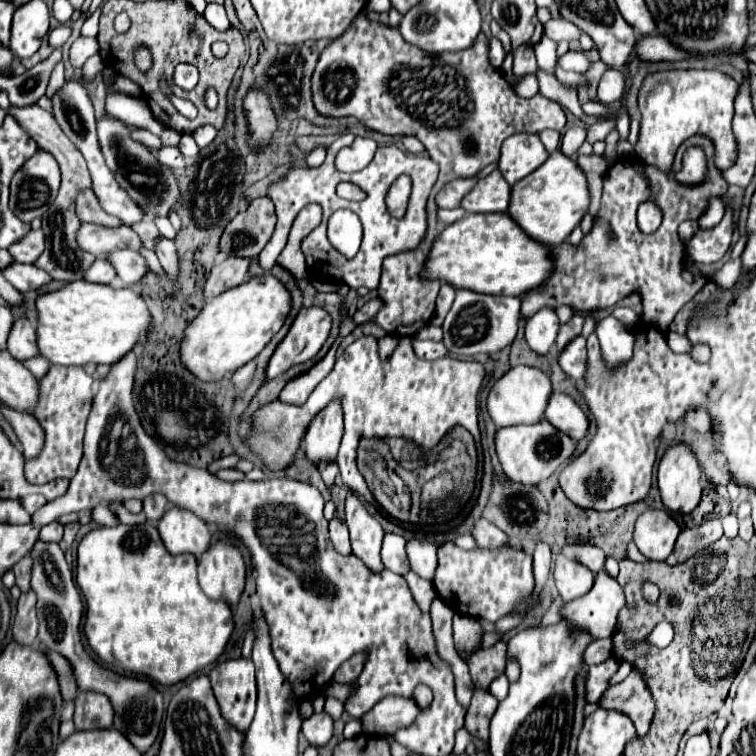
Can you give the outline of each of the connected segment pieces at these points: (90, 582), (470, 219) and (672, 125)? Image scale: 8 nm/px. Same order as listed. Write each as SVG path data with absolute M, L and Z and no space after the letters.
M150 523L146 525L118 525L118 527L100 527L100 529L94 529L90 531L77 548L77 564L76 564L76 578L75 581L80 587L80 591L84 593L84 599L86 599L86 627L84 627L84 633L88 637L88 643L90 647L98 653L98 657L126 673L134 673L138 677L146 677L146 679L154 679L162 685L174 685L178 681L184 681L186 677L194 675L198 669L214 663L222 651L226 649L228 641L230 641L230 635L234 631L234 617L232 617L232 609L226 601L212 601L204 595L204 591L200 589L198 585L198 575L196 575L196 557L190 555L190 553L182 553L182 555L172 555L160 535L158 535L158 529Z
M468 213L460 221L448 225L442 229L442 233L432 243L432 249L428 253L428 259L424 263L424 269L420 271L422 279L428 281L446 281L454 289L470 289L476 293L486 295L522 295L526 289L534 289L534 285L540 285L546 281L544 277L550 277L550 247L526 237L522 229L514 223L514 219L508 213Z
M670 69L656 71L644 77L640 87L640 141L634 145L636 157L656 165L662 171L672 167L680 143L694 135L704 135L714 144L715 165L726 170L735 163L737 143L732 130L736 81L720 71L706 69Z

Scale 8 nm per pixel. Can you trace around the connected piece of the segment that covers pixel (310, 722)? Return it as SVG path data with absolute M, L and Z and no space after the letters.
M314 713L312 717L302 721L302 733L310 741L310 745L326 745L332 737L332 717L326 713Z

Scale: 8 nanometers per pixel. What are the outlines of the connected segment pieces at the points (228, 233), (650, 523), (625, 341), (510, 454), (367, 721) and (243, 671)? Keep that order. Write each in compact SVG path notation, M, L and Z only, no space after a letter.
M258 197L250 203L248 211L238 213L226 225L220 251L238 253L240 257L256 257L270 241L276 225L274 203L270 197Z
M660 509L644 511L634 527L634 543L650 561L666 561L674 549L680 525Z
M608 315L598 323L596 331L600 339L600 351L608 369L616 369L632 357L634 335L630 327L622 325L618 319Z
M540 419L534 425L512 425L512 427L502 427L494 435L496 443L496 453L498 461L502 465L502 471L516 483L530 483L538 485L540 481L546 481L562 463L566 463L574 449L576 443L566 437L562 431L554 429L546 419Z
M388 695L380 699L368 713L364 713L360 721L362 721L364 733L392 735L404 725L410 725L418 713L420 713L420 707L412 699Z
M232 659L218 663L210 671L212 689L222 717L240 733L252 723L256 709L256 675L252 659Z

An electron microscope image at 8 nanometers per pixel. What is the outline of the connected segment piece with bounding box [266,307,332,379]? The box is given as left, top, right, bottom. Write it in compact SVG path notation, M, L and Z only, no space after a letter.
M302 307L288 335L274 351L268 365L268 379L278 377L294 365L312 359L326 343L332 329L332 317L318 307Z

